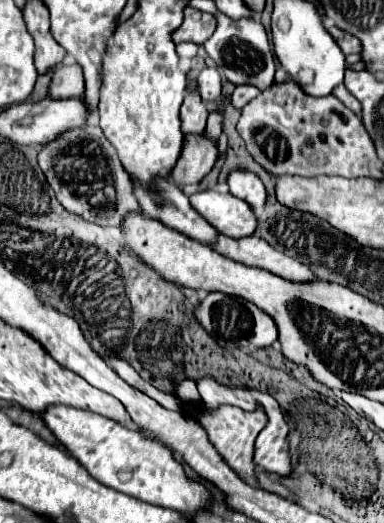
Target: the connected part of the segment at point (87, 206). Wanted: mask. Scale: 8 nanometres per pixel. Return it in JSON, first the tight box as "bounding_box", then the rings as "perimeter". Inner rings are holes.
{"bounding_box":[39,126,139,226],"perimeter":[[[83,126],[65,132],[39,152],[39,166],[55,190],[57,200],[69,212],[75,212],[85,220],[93,220],[101,226],[119,226],[127,212],[139,212],[127,172],[99,126]]]}

